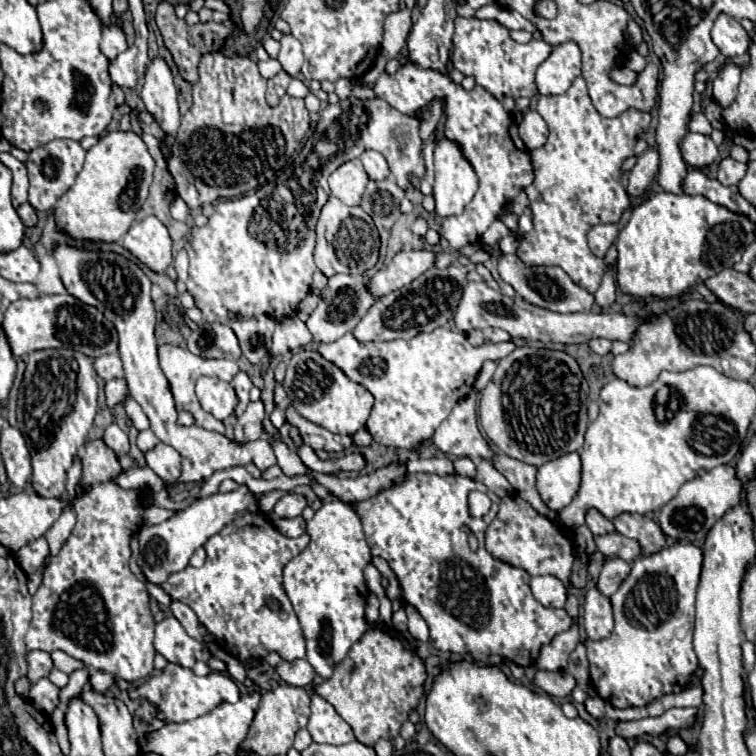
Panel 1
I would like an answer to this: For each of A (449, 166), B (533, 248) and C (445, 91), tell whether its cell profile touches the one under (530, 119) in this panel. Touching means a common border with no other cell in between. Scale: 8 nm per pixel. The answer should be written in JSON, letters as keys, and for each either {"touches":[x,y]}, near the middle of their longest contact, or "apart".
{"A":"apart","B":{"touches":[546,125]},"C":{"touches":[521,139]}}

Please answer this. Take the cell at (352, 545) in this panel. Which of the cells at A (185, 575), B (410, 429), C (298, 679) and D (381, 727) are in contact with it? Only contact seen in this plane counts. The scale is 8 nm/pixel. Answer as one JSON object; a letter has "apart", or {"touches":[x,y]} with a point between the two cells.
{"A":{"touches":[290,600]},"B":"apart","C":{"touches":[310,665]},"D":{"touches":[346,653]}}

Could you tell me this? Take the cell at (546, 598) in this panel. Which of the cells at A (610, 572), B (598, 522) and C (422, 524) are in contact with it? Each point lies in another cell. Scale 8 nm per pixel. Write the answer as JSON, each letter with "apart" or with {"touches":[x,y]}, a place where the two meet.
{"A":"apart","B":"apart","C":{"touches":[538,600]}}

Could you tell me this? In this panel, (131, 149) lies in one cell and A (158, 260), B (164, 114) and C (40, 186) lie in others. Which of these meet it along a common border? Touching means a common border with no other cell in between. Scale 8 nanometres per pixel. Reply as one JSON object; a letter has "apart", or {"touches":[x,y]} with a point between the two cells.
{"A":{"touches":[127,231]},"B":"apart","C":{"touches":[73,183]}}

